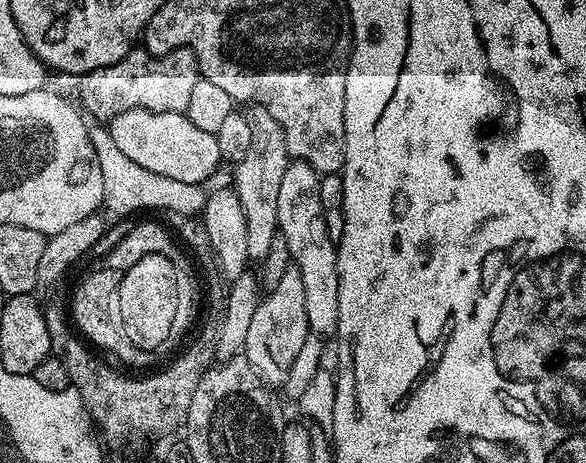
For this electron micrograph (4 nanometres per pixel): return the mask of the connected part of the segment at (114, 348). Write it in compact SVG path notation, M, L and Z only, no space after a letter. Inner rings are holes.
M101 268L101 270L90 271L77 284L76 291L72 294L72 302L70 298L70 318L74 323L75 329L97 351L105 350L105 352L100 352L105 355L113 354L114 357L121 358L124 362L129 362L129 367L135 368L140 365L146 365L150 361L146 356L146 352L140 351L131 344L130 336L126 336L126 328L122 328L122 308L118 305L121 277L122 274L119 270Z

